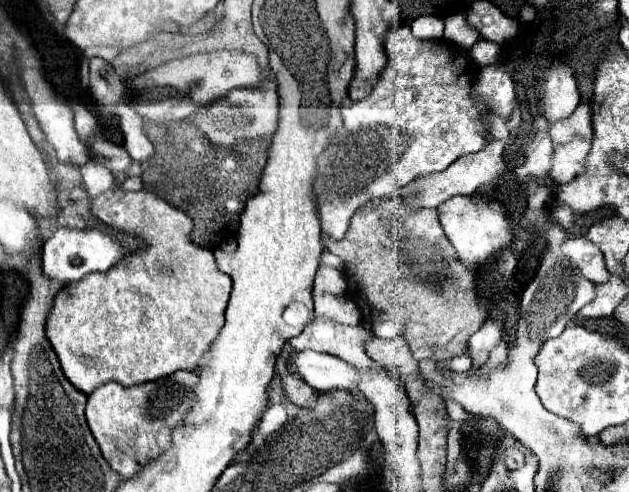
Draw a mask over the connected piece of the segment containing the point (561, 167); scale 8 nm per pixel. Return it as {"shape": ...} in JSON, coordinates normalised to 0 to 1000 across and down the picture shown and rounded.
{"shape":[[[909,287],[897,299],[887,299],[878,319],[878,348],[874,356],[884,372],[906,372],[913,360],[932,348],[932,319],[938,307],[935,287]]]}

